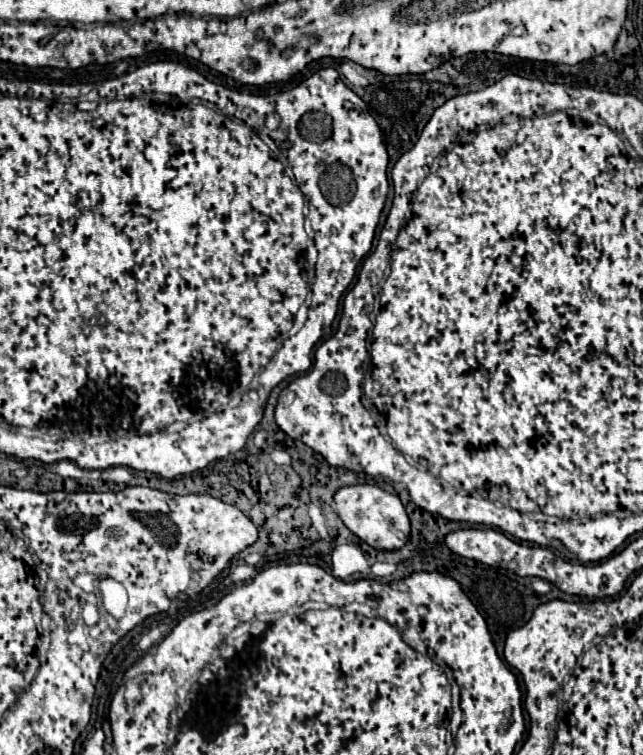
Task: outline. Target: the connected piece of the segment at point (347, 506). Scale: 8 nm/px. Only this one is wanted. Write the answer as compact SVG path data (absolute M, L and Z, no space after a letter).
M364 483L364 485L352 485L352 487L338 489L334 495L334 503L336 503L336 511L340 519L344 521L344 525L370 547L378 551L396 551L408 543L410 519L398 495L386 493L384 489L376 485Z

